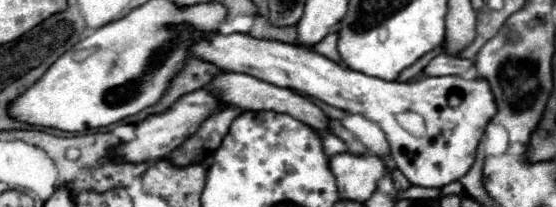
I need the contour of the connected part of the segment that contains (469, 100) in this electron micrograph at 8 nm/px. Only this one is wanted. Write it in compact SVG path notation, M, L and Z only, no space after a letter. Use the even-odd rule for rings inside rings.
M215 34L215 36L205 36L205 38L201 36L201 42L193 44L193 48L191 48L191 56L207 60L227 72L243 72L243 74L255 76L259 80L271 82L275 86L303 92L307 96L313 96L317 100L329 104L329 106L341 108L349 114L363 114L365 118L377 122L387 136L387 142L391 146L391 158L393 158L395 166L407 176L407 180L413 186L443 188L443 186L459 180L461 176L465 176L475 162L477 146L485 134L485 126L489 124L491 116L495 114L495 98L491 96L491 88L489 88L487 80L465 80L461 76L441 76L441 78L421 78L417 82L387 82L387 80L379 80L379 78L349 70L347 66L337 64L337 62L317 54L313 48L299 46L299 44L285 44L285 42L277 42L277 40L259 40L249 34L229 34L229 36ZM401 112L417 112L425 118L427 132L423 138L415 138L405 128L401 128L401 124L397 122L397 114L401 114Z

